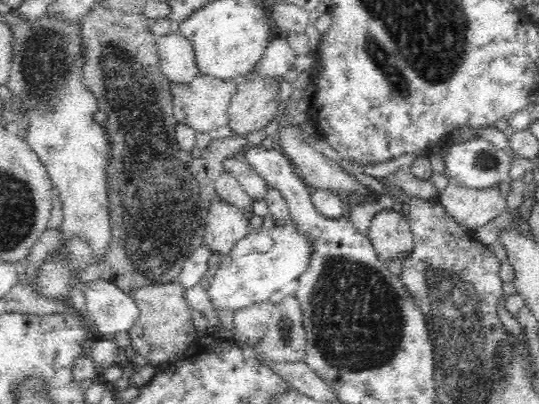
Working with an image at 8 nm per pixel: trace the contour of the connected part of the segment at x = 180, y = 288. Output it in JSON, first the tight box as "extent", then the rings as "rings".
{"extent":[128,281,201,367],"rings":[[[178,281],[137,289],[130,296],[140,309],[140,315],[135,327],[128,333],[133,349],[146,359],[147,364],[157,367],[171,356],[188,353],[189,347],[201,337],[200,329],[193,322],[187,289]]]}

